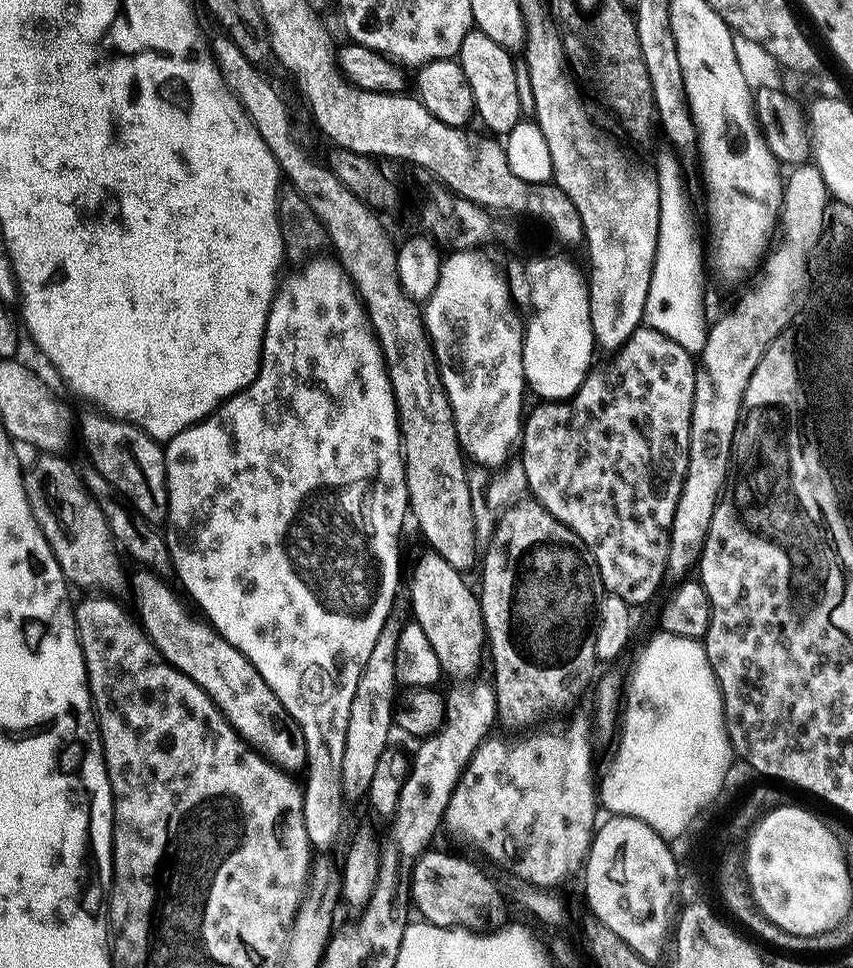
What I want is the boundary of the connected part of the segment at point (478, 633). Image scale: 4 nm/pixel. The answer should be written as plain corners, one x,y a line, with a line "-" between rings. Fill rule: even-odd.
428,552
427,555
415,566
410,584
410,598
412,600
413,619
422,626
422,632
430,641
434,654
438,657
441,671
458,678
457,681
474,675
486,656
487,632
485,630
484,612
480,605
477,593
468,588
464,582
463,573
454,570
452,566
440,555

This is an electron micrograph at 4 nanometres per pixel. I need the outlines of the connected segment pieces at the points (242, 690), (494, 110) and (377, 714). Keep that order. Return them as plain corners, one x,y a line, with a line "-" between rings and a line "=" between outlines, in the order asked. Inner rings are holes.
136,570
136,573
133,571
130,576
130,596
132,592
133,598
136,599
135,611
138,613
138,623
152,641
152,645
164,655
165,660
173,668
191,678
215,702
224,719
240,733
241,740
247,740
255,751
271,760
278,769
289,774
296,774
299,768
301,771
308,759
308,752
298,722
288,713
286,706
282,706
274,690
266,686
262,674
254,670
252,663
233,644
223,640
211,624
203,619
195,620
188,613
187,606
160,580
163,579
150,570
=
478,30
468,32
466,38
462,38
458,62
474,94
475,115
489,128
485,129
492,134
506,134
514,130
514,126
522,119
522,113
520,113
522,101
518,94
521,77
516,76
516,64
512,61
512,56
513,53
509,49
498,46
494,38
486,38
486,34
=
400,606
393,607
392,613
386,618
386,626
382,626
382,634
378,634
378,642
374,642
374,650
370,650
370,658
366,658
366,666
358,678
358,690
354,694
354,702
350,702
350,718
346,726
346,746
342,754
341,766
341,790
343,799
362,801
369,795
374,772
382,768
382,761
386,756
384,747
388,744
388,735
394,732
394,704
392,699
396,696
398,681
396,679
396,651
398,650
398,638
400,631
404,629
406,617

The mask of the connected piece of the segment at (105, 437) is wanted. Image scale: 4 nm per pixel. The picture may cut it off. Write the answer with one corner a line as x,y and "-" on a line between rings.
88,410
84,417
79,417
78,432
84,435
84,444
88,447
88,456
92,459
91,467
114,486
117,493
130,505
133,512
138,513
147,524
160,526
168,518
168,479
164,469
164,448
157,441
145,434
141,428
133,424
125,424
107,414
101,414
96,410

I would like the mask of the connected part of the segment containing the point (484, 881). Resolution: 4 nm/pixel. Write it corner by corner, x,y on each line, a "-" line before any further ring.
433,850
424,852
415,862
416,866
410,870
410,900
427,923
439,928
464,928
477,934
499,932
509,923
510,904
505,893
500,893
499,886
478,865
448,852

